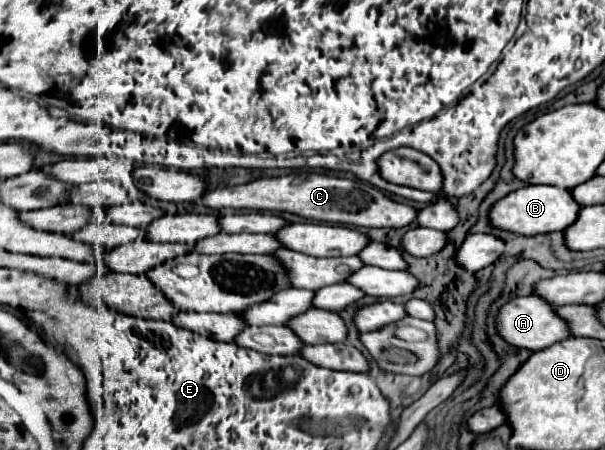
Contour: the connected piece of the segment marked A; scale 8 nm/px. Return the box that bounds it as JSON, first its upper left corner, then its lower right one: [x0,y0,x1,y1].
[498,294,570,350]

